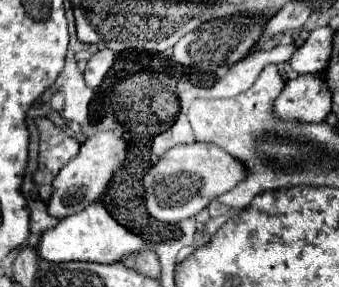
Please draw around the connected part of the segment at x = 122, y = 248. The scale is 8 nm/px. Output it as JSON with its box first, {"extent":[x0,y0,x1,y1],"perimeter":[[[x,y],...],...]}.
{"extent":[39,204,151,264],"perimeter":[[[91,204],[83,212],[67,216],[59,222],[59,226],[49,228],[43,232],[39,252],[41,258],[47,262],[71,262],[71,260],[87,260],[87,262],[101,262],[101,264],[111,264],[119,262],[123,256],[137,252],[139,248],[151,246],[149,242],[141,240],[127,228],[123,228],[119,222],[115,222],[107,210],[101,204]]]}

